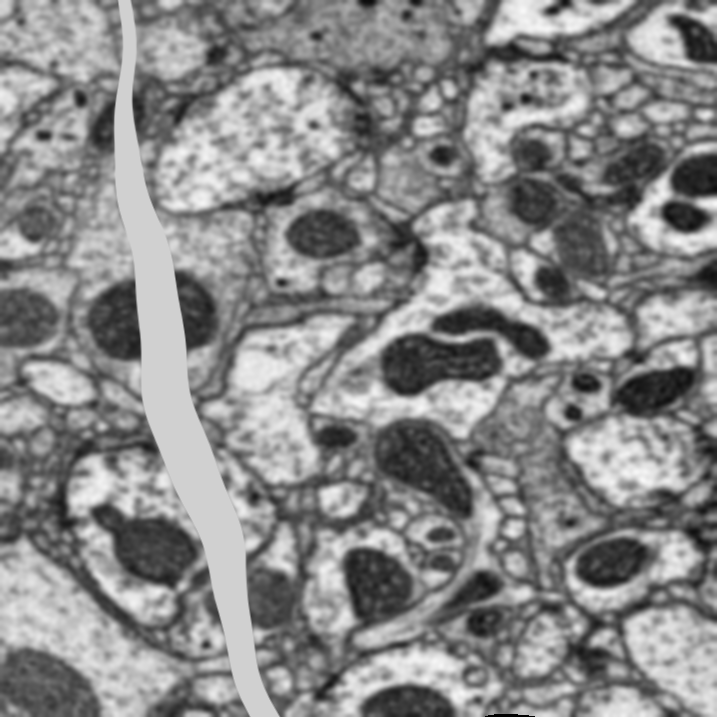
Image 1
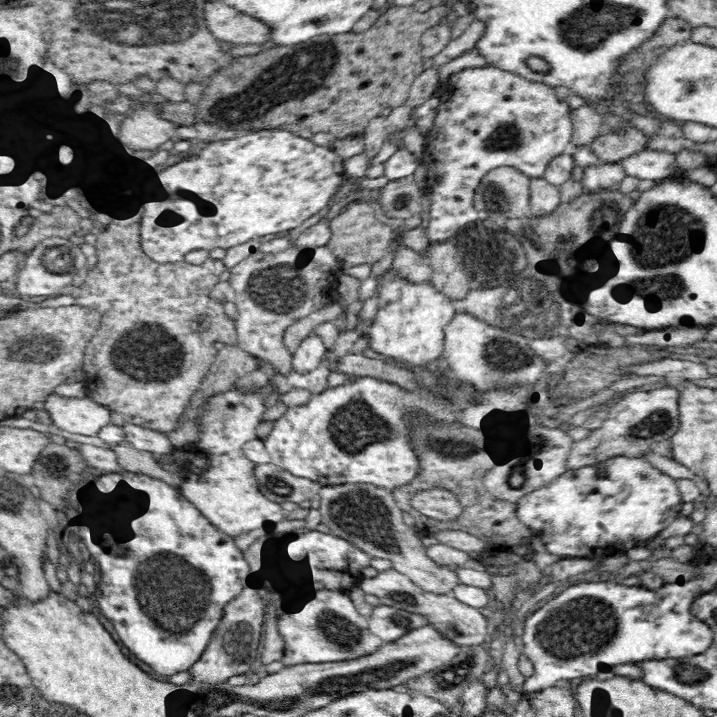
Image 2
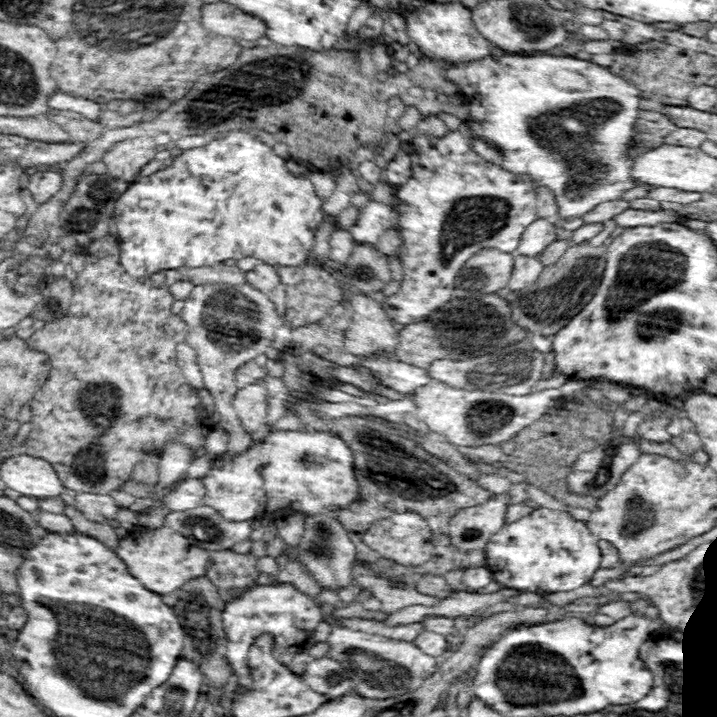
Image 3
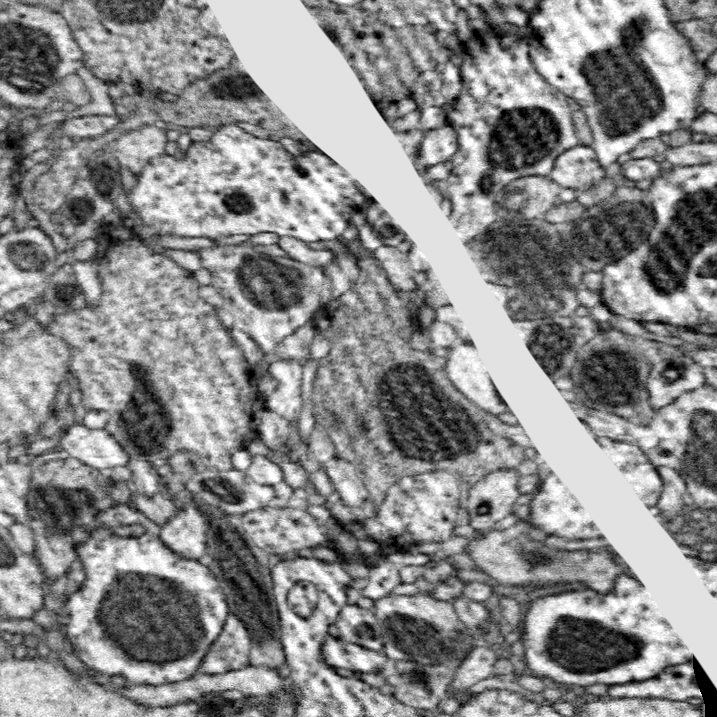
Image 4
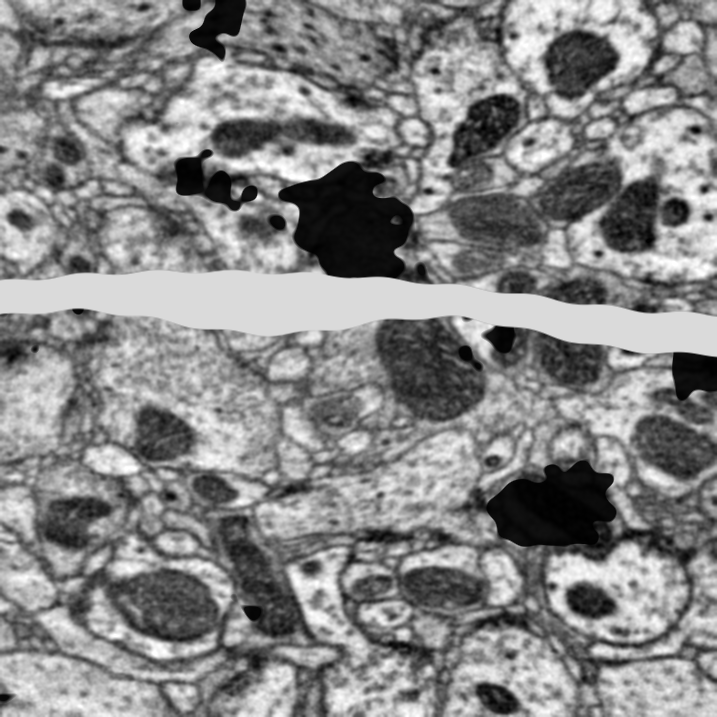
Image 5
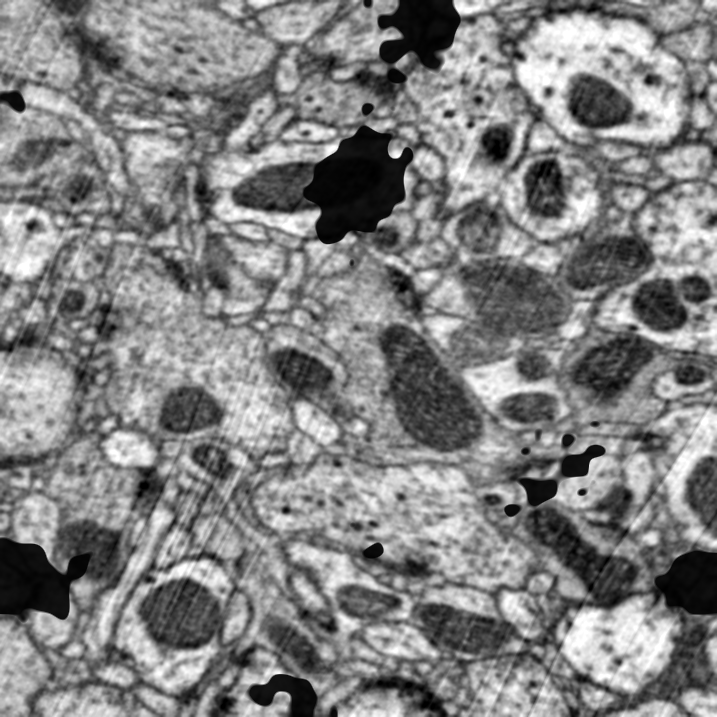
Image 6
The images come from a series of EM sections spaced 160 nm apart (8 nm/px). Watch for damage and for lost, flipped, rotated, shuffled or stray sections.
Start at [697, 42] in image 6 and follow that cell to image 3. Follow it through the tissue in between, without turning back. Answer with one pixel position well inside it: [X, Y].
[656, 127]

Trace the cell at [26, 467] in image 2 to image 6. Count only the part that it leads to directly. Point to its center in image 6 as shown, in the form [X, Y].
[37, 522]

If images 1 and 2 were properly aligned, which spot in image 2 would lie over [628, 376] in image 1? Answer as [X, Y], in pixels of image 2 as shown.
[603, 433]

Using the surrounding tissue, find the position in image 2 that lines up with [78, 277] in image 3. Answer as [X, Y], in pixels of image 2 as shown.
[103, 251]

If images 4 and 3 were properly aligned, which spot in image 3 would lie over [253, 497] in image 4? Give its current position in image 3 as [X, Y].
[209, 532]

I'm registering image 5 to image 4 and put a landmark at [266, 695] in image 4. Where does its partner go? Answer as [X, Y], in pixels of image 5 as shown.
[282, 666]

